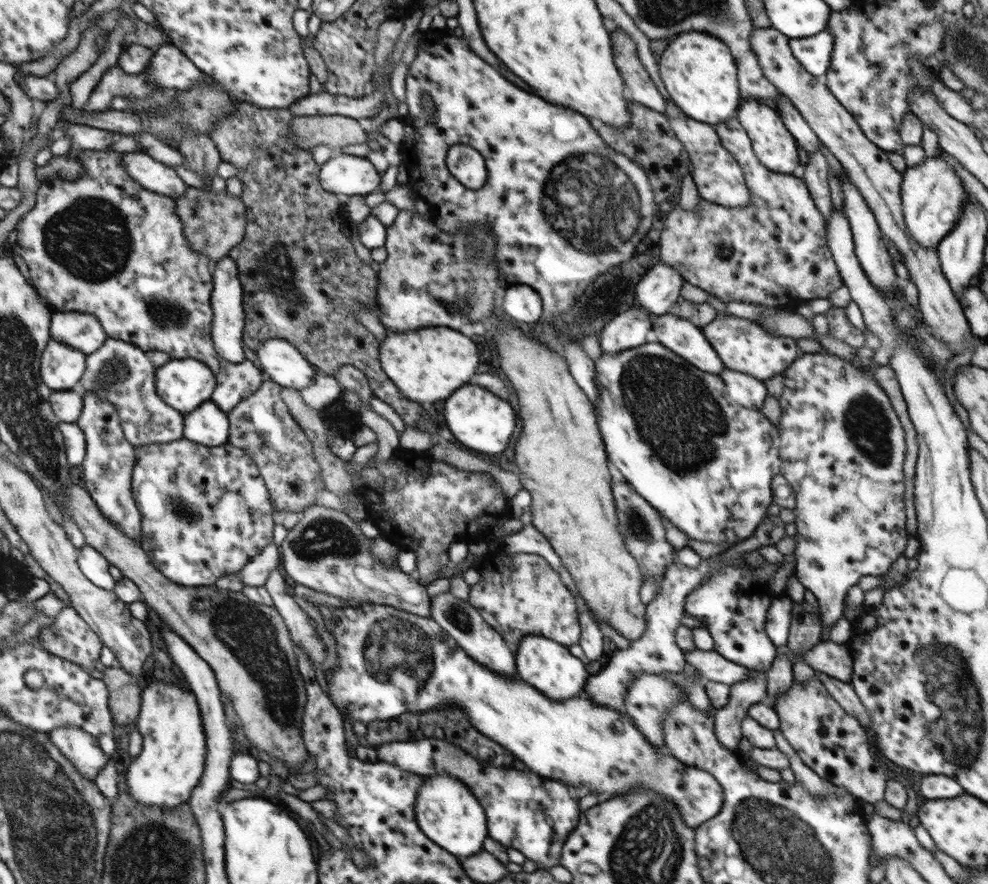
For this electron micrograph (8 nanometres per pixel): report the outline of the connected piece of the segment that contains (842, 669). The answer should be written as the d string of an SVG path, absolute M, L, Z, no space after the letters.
M831 640L819 641L807 654L805 661L815 670L850 683L853 673L853 658L846 645Z

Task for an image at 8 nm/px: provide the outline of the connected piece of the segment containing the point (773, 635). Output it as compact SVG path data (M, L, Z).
M790 598L773 599L768 609L765 622L765 633L774 643L774 646L787 644L790 632L790 611L792 600Z

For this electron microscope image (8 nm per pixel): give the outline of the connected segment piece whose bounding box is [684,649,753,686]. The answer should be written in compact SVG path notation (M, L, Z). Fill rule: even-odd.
M694 649L684 652L688 665L701 672L704 679L731 686L735 682L747 679L753 673L753 669L730 662L714 650Z

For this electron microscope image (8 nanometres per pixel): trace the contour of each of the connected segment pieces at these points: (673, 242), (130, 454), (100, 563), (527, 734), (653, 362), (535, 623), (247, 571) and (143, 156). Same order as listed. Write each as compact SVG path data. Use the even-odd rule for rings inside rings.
M734 116L728 122L722 122L714 126L719 136L722 146L730 152L730 154L736 159L736 162L742 167L742 172L745 178L746 186L750 191L750 202L745 207L729 207L721 204L714 204L708 202L706 199L700 199L699 205L693 211L685 211L682 207L674 205L668 212L661 230L660 245L660 262L674 267L676 271L680 272L683 279L686 282L690 282L698 288L706 291L710 295L714 295L716 298L723 300L726 303L730 301L754 303L757 305L764 305L767 307L782 308L787 302L792 302L796 298L802 298L802 303L815 298L829 298L830 293L838 290L843 285L838 267L834 262L831 250L827 245L825 218L823 214L818 210L810 191L802 177L797 173L792 175L781 175L776 172L768 170L763 164L760 164L758 158L756 158L753 151L750 137L743 129L740 122L738 122L737 116Z
M85 393L83 396L83 410L79 419L75 422L85 434L85 458L82 464L83 480L82 485L85 486L90 495L95 499L95 503L99 505L101 511L106 515L107 519L116 524L116 527L127 533L132 540L140 540L142 536L141 514L136 506L134 495L132 494L132 472L134 471L134 445L127 437L123 435L121 420L117 408L110 401L104 401L94 393Z
M84 546L78 550L78 563L83 573L100 588L113 590L115 580L110 575L110 563L102 554L91 546Z
M373 603L339 608L318 604L315 608L322 614L326 628L336 641L336 665L323 675L328 684L327 694L340 714L348 716L352 723L360 720L366 725L373 720L396 718L404 712L416 714L454 704L466 710L470 722L480 732L508 748L540 776L578 787L584 793L608 794L606 798L622 796L635 788L649 788L676 805L682 821L692 828L708 822L722 809L723 788L716 778L701 768L682 764L671 753L661 751L637 729L626 712L603 707L582 696L552 700L519 677L500 676L468 656L452 635L432 618Z
M658 342L644 343L637 348L630 348L618 354L606 354L595 362L595 380L598 385L600 400L597 400L597 425L605 444L605 452L609 463L614 464L623 474L625 481L638 493L646 502L649 502L664 518L671 522L673 527L678 527L682 532L686 532L689 537L702 542L733 542L738 544L750 538L757 526L766 516L766 510L772 504L772 488L770 482L775 474L780 473L782 461L780 461L779 446L781 436L779 427L772 424L766 415L756 408L746 408L737 402L732 402L727 396L727 389L720 375L708 374L696 370L694 365L674 354Z
M491 549L476 569L480 579L470 587L468 603L512 647L528 635L543 636L565 647L579 644L580 609L576 606L576 598L543 556L506 554Z
M275 543L264 547L264 550L251 560L237 576L243 586L262 586L272 569L278 568L281 562L281 549Z
M145 152L122 153L123 165L134 180L155 194L170 195L173 199L186 192L187 184L172 167L158 162Z

